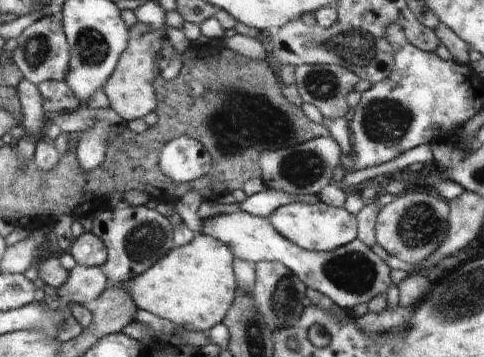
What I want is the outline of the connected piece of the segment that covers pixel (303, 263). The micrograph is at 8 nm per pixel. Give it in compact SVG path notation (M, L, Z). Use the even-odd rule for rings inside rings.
M244 210L206 218L201 223L201 233L226 244L234 257L252 265L256 262L279 261L292 270L306 287L312 287L330 297L337 307L346 311L351 311L352 307L360 303L368 303L375 295L386 292L391 283L389 265L360 240L329 252L305 250L282 237L268 218L249 214Z

